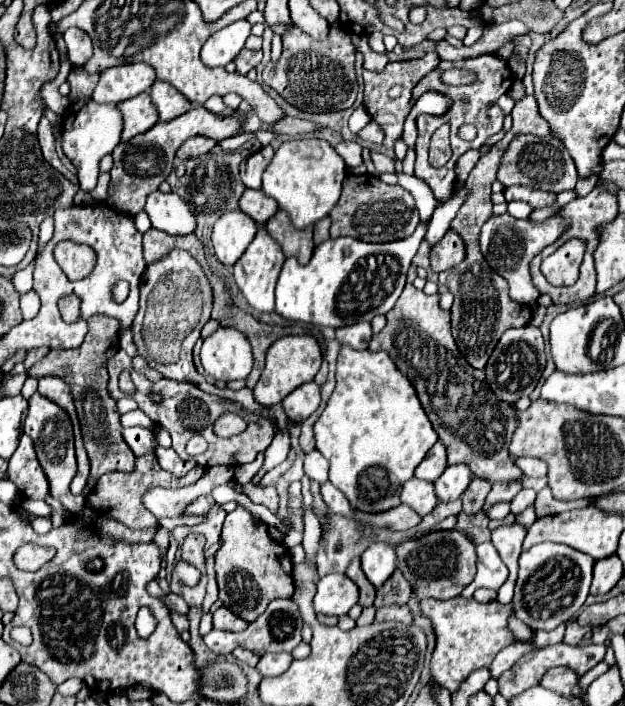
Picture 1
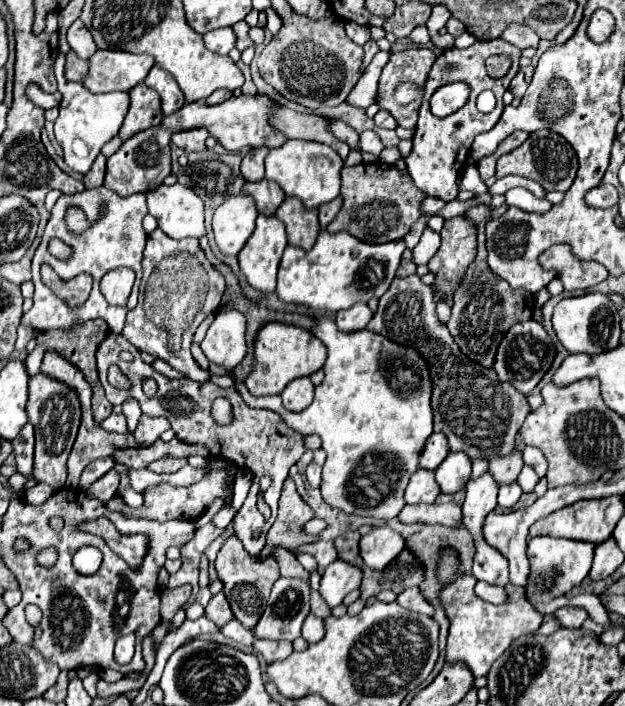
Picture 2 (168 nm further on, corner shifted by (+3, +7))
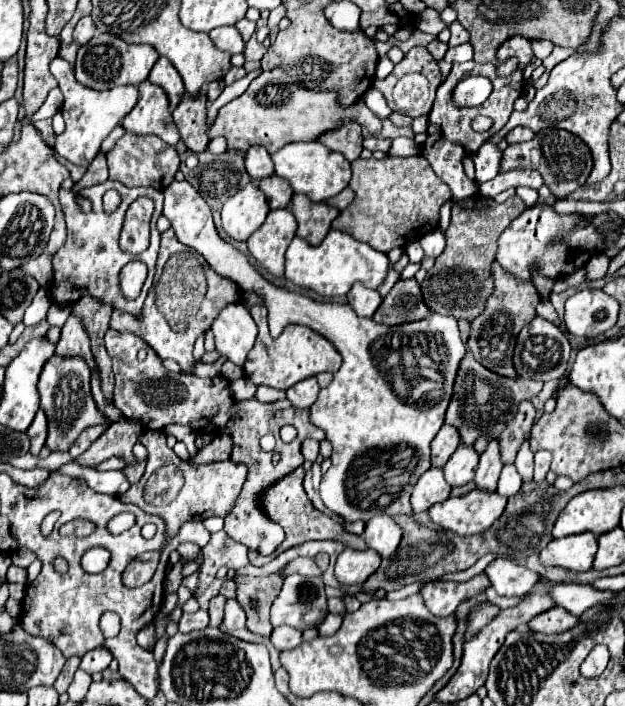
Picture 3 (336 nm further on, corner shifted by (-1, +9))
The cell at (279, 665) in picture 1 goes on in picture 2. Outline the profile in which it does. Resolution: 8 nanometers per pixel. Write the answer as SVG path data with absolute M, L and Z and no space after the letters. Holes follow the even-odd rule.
M255 640L253 642L253 648L257 654L261 654L269 664L271 662L277 662L277 660L285 660L291 652L293 652L293 646L291 642L287 640Z

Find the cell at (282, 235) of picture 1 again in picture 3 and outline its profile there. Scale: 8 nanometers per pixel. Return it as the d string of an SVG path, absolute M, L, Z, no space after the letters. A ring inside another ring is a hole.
M293 194L289 210L297 218L297 236L307 240L311 246L319 246L327 236L331 222L339 210L329 208L325 202L311 202L305 194Z

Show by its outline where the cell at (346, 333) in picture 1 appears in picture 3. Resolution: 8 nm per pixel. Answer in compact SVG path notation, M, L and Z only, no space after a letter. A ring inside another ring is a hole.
M357 284L349 290L347 304L353 308L353 312L359 318L371 318L375 314L375 310L379 308L379 304L381 304L381 296L379 296L379 292Z

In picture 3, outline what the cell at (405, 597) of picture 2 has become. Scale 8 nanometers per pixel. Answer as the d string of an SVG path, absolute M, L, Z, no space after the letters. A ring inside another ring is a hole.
M485 574L473 576L467 582L437 580L431 584L423 584L419 590L419 596L423 598L425 606L433 616L451 616L459 606L459 602L485 590L487 586L489 586L489 580L485 578Z

